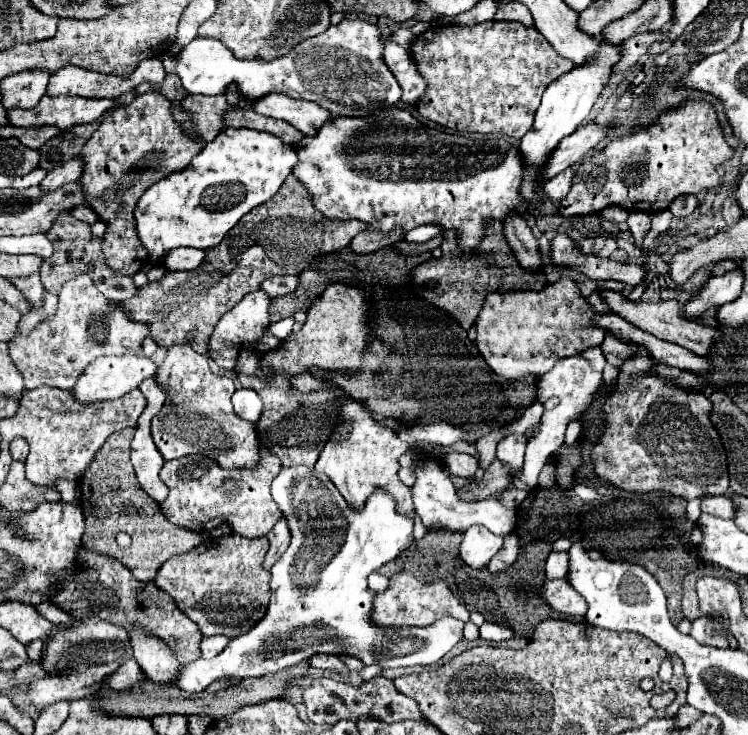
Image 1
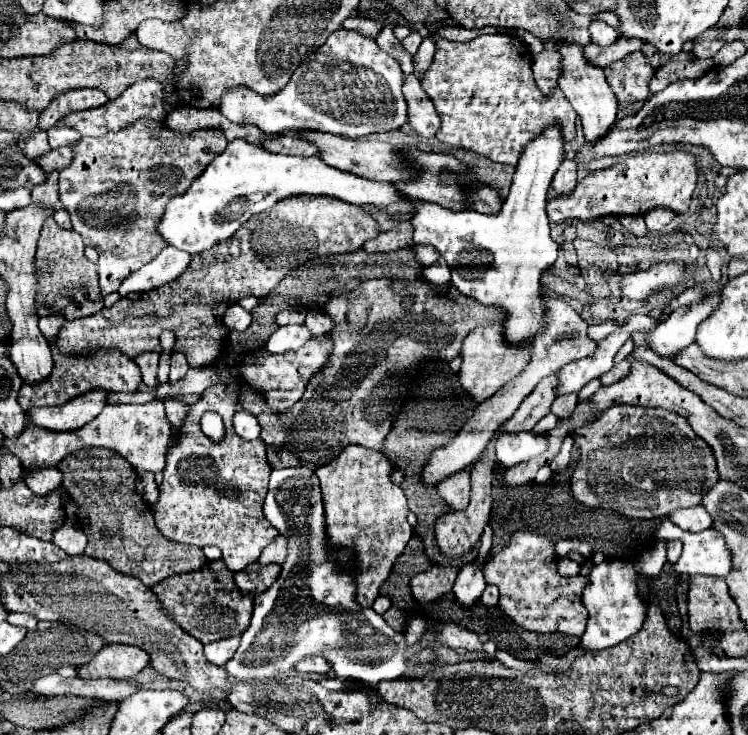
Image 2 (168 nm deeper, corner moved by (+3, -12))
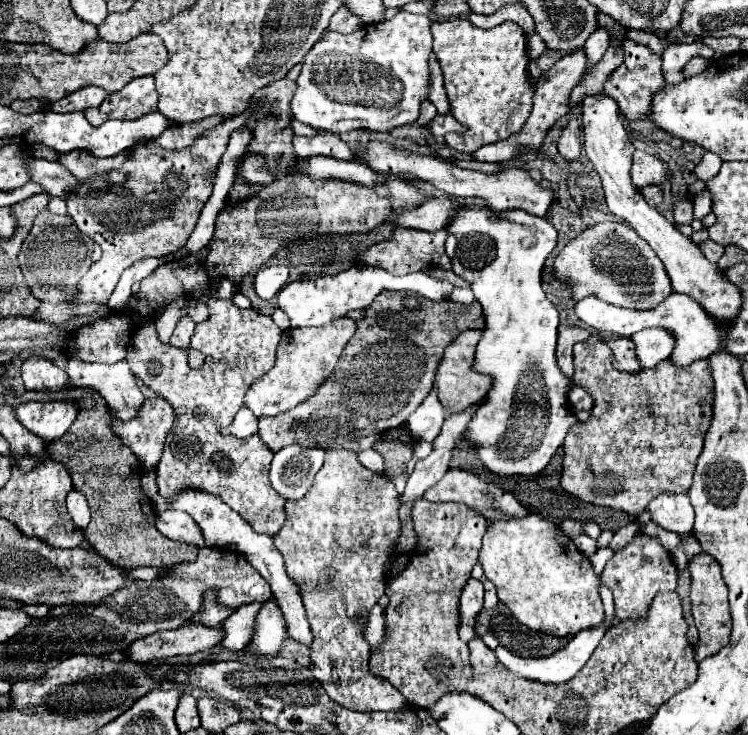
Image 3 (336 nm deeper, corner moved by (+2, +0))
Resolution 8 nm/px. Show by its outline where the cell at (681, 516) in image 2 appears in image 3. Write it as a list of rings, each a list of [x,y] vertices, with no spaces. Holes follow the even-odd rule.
[[[660,494],[648,508],[652,522],[664,530],[686,534],[694,524],[694,508],[686,494]]]

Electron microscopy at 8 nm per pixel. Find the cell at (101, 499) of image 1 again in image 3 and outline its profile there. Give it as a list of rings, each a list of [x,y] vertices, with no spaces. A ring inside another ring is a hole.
[[[88,392],[78,400],[78,406],[80,410],[70,430],[62,438],[50,442],[46,450],[52,460],[66,466],[74,490],[82,492],[90,504],[92,520],[84,530],[84,536],[94,550],[120,568],[170,568],[180,562],[196,560],[196,546],[174,542],[156,530],[154,506],[140,484],[140,462],[112,432],[112,416],[106,400],[98,392]]]

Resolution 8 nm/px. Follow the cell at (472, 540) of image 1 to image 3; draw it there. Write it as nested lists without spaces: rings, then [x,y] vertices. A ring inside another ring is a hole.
[[[470,578],[462,598],[460,598],[460,622],[458,622],[458,634],[464,642],[470,642],[474,638],[478,638],[474,626],[476,626],[476,616],[482,610],[482,596],[484,596],[484,588],[480,580]]]

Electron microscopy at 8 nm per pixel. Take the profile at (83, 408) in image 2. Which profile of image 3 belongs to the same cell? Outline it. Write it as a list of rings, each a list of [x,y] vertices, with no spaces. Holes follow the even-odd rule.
[[[26,402],[16,408],[18,422],[46,444],[64,436],[76,420],[76,402]]]

